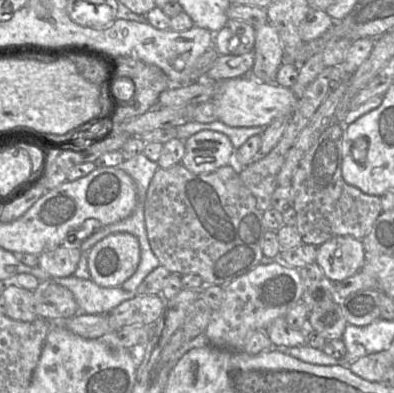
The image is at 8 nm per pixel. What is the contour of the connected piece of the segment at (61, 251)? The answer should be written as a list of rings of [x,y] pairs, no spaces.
[[[57,247],[40,254],[38,266],[52,279],[72,276],[81,255],[78,247]]]

